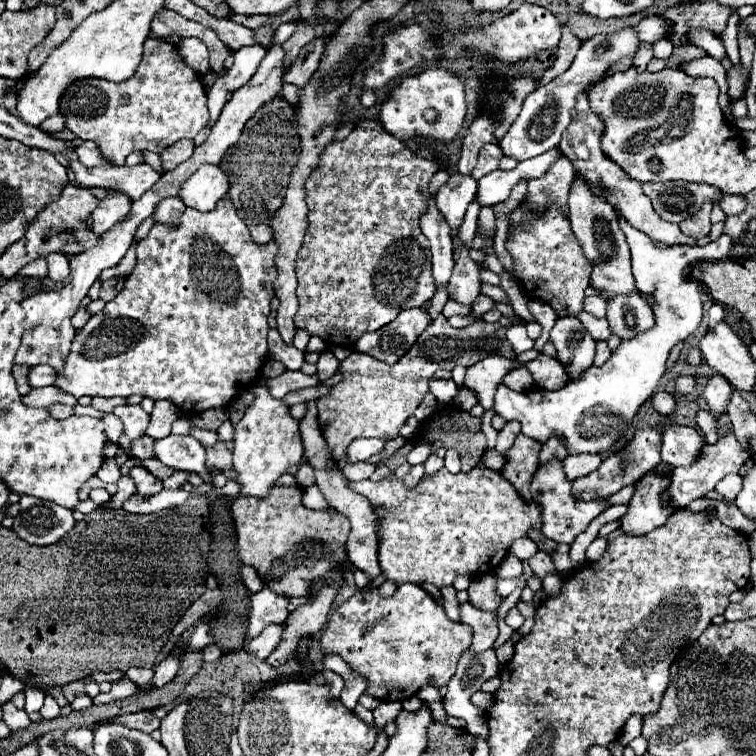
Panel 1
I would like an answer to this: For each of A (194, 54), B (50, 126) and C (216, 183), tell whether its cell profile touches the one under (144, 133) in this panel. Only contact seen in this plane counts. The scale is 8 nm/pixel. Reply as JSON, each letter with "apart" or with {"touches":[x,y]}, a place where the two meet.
{"A":{"touches":[185,62]},"B":{"touches":[65,119]},"C":"apart"}

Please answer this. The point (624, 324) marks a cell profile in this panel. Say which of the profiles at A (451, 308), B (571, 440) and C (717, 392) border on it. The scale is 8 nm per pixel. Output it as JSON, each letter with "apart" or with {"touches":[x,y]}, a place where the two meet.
{"A":"apart","B":{"touches":[652,323]},"C":"apart"}

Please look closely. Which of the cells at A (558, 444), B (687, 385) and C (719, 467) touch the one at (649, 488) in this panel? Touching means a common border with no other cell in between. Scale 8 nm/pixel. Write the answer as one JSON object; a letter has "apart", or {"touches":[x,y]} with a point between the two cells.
{"A":"apart","B":"apart","C":{"touches":[667,489]}}

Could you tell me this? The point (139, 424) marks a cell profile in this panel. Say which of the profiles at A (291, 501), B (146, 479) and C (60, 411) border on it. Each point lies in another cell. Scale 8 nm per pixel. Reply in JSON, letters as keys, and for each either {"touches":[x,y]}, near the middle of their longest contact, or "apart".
{"A":"apart","B":"apart","C":"apart"}

